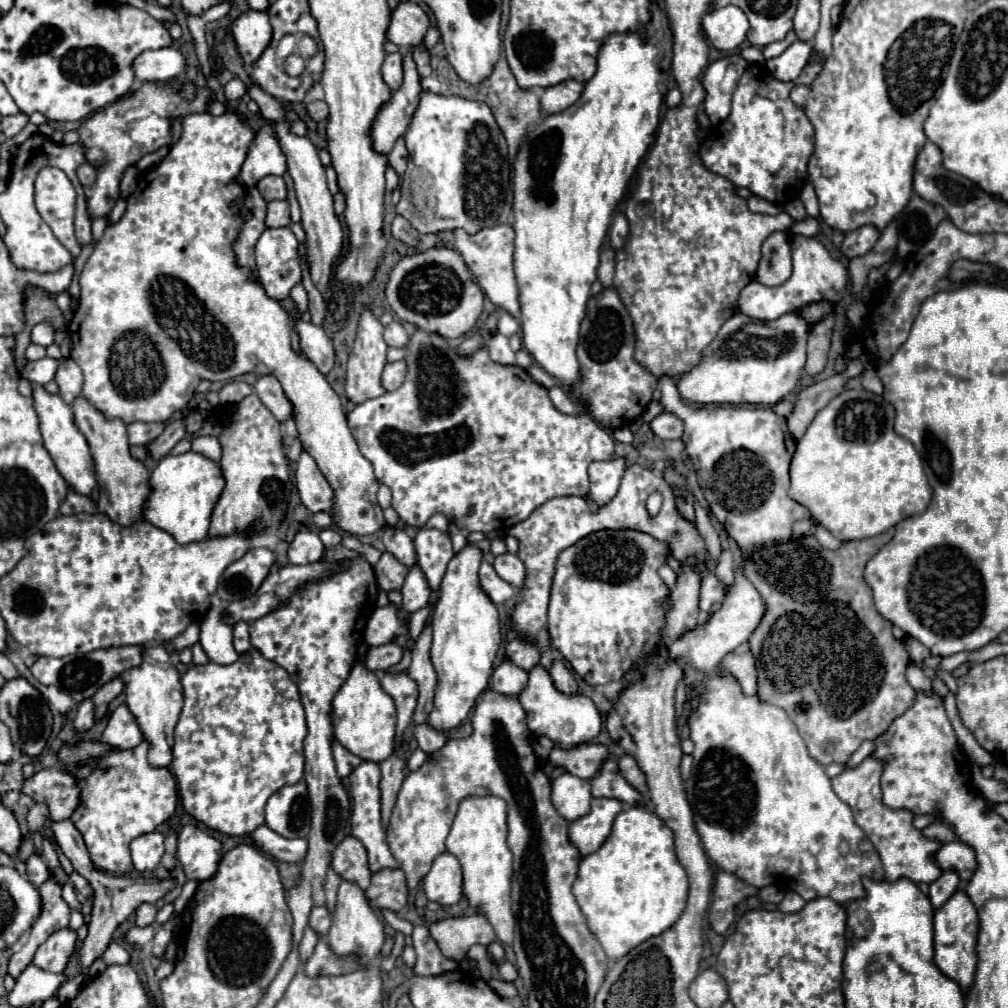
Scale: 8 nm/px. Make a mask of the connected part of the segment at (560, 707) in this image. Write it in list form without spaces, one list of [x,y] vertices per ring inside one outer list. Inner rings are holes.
[[[541,665],[533,667],[529,671],[529,683],[519,695],[519,703],[527,713],[527,727],[535,735],[545,735],[549,737],[555,745],[563,749],[577,747],[581,743],[589,743],[597,733],[601,731],[601,715],[597,713],[593,701],[585,695],[563,695],[561,691],[555,689],[547,669]]]

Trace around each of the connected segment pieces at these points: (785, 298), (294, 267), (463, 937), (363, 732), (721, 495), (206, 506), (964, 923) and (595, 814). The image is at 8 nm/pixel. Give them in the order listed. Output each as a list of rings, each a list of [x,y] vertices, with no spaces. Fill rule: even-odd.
[[[793,235],[791,252],[793,275],[779,287],[765,287],[757,281],[751,281],[739,295],[741,313],[759,321],[773,321],[785,313],[797,313],[807,303],[817,303],[821,299],[827,303],[837,303],[843,299],[843,293],[849,283],[847,267],[839,259],[835,259],[825,245],[821,245],[817,239],[811,237]],[[827,291],[829,291],[829,299],[827,299]]]
[[[279,227],[279,229],[265,229],[255,245],[255,265],[257,265],[257,275],[259,283],[265,289],[265,295],[269,299],[285,299],[289,297],[289,291],[301,281],[301,265],[299,265],[299,255],[297,255],[299,241],[291,233],[289,227]]]
[[[485,915],[453,917],[437,921],[429,927],[431,937],[447,959],[461,961],[467,957],[471,945],[489,945],[495,941],[495,931]]]
[[[357,663],[351,669],[347,681],[335,693],[331,707],[333,707],[331,711],[333,737],[347,751],[361,757],[363,761],[375,761],[375,763],[381,763],[393,753],[393,737],[395,737],[395,721],[397,721],[393,699],[381,689],[377,675],[365,669],[365,665]]]
[[[661,377],[659,387],[665,411],[685,421],[685,451],[695,465],[711,513],[725,527],[727,535],[741,547],[741,551],[747,553],[755,551],[755,547],[787,543],[791,539],[793,525],[811,517],[803,505],[795,503],[787,495],[791,461],[787,421],[775,415],[771,407],[689,407],[681,401],[671,377]]]
[[[199,453],[163,457],[149,477],[151,493],[143,505],[143,519],[173,535],[177,543],[193,543],[207,537],[211,511],[225,487],[221,467]]]
[[[957,889],[951,899],[935,911],[933,917],[933,943],[935,943],[935,965],[953,981],[961,985],[963,991],[967,991],[975,977],[977,967],[977,933],[979,933],[979,915],[973,907],[969,895],[961,889]]]
[[[593,799],[591,811],[569,825],[569,841],[583,857],[595,853],[603,845],[611,833],[613,819],[621,809],[623,805],[617,799]]]

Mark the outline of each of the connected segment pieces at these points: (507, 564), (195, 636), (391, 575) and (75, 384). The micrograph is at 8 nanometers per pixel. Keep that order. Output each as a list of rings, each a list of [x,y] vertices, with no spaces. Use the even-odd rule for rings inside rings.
[[[503,553],[497,555],[493,561],[493,567],[497,571],[497,575],[501,579],[505,579],[507,583],[511,583],[513,587],[521,587],[525,581],[525,565],[521,563],[521,559],[513,553]]]
[[[193,623],[193,625],[189,625],[181,635],[177,635],[177,637],[171,641],[171,647],[173,647],[175,651],[181,651],[181,649],[187,649],[187,647],[193,647],[197,641],[199,641],[199,625]]]
[[[383,553],[379,563],[375,565],[375,575],[377,575],[377,583],[381,589],[385,591],[399,591],[405,577],[407,577],[409,569],[405,565],[401,565],[391,553]]]
[[[71,357],[63,359],[63,361],[59,363],[59,367],[57,367],[55,383],[59,385],[61,399],[63,399],[65,403],[71,403],[71,401],[81,393],[81,385],[83,385],[81,367],[77,367],[77,363],[73,363]]]

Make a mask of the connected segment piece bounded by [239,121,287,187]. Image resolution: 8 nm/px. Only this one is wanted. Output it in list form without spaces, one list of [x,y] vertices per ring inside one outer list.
[[[265,121],[263,127],[255,133],[255,139],[247,151],[247,157],[241,167],[239,183],[247,187],[255,187],[259,179],[267,175],[283,175],[287,171],[287,163],[279,163],[279,141],[275,135],[275,123]]]

